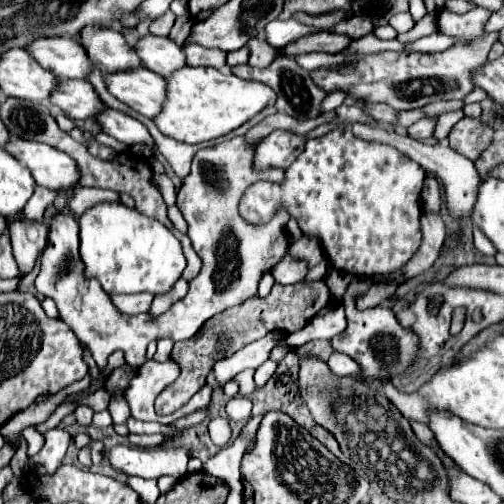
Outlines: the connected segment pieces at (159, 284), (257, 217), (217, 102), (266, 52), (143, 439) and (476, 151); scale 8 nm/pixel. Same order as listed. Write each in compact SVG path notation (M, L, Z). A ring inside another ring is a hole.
M111 201L87 209L79 217L79 225L81 225L81 259L85 263L85 275L99 279L109 295L141 293L141 291L161 295L165 291L171 291L173 285L181 279L181 273L187 265L185 255L181 251L181 243L157 219L143 215L137 209L129 209L119 201Z
M331 131L307 143L305 151L301 153L301 159L297 159L297 163L293 163L293 167L285 171L285 183L253 183L241 197L239 215L247 223L261 225L271 219L277 207L285 207L289 215L297 219L305 235L323 241L325 253L337 269L363 277L387 275L401 269L413 257L421 243L419 195L423 179L425 171L401 151L379 143L365 143L363 139L353 139L349 133Z
M181 67L177 71L173 71L171 75L163 77L167 81L167 97L165 103L161 107L161 111L153 117L157 129L177 141L183 143L203 143L203 141L211 141L217 139L221 135L231 133L233 129L237 129L239 125L243 125L245 121L249 121L253 115L257 115L261 109L265 109L269 103L275 101L273 89L259 83L259 81L245 81L235 77L233 73L227 71L219 71L213 67Z
M251 39L249 41L249 47L251 47L251 57L249 57L249 63L253 67L267 67L273 59L279 57L279 51L275 47L271 47L267 41L263 39Z
M131 433L127 439L129 439L131 445L143 447L143 449L159 447L159 445L163 445L163 443L167 441L167 437L163 437L163 435L133 435L133 433Z
M463 117L455 127L453 131L449 133L449 147L475 161L477 155L481 155L481 151L493 141L493 129L491 127L485 127L481 123L481 119L467 119Z

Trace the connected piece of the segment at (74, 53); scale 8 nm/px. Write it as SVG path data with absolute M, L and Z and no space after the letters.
M41 37L23 49L59 79L85 79L91 69L85 49L71 37Z

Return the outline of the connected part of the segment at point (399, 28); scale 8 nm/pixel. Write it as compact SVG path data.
M397 13L393 17L389 17L389 25L391 25L398 34L407 33L413 29L415 21L411 17L411 13Z

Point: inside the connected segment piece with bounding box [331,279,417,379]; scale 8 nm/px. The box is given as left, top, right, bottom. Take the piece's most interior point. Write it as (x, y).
(373, 337)

